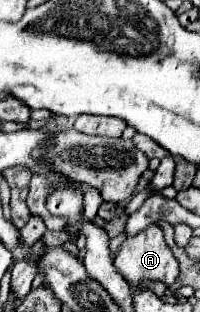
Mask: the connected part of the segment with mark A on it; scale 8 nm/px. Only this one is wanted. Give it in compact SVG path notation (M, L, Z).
M157 225L147 227L147 231L141 231L139 235L135 235L135 239L125 239L123 245L121 245L121 251L115 255L113 263L115 263L115 269L119 271L119 275L135 291L143 289L141 281L161 281L161 283L165 283L169 287L179 275L179 263L173 257L171 249L167 247L163 231Z

